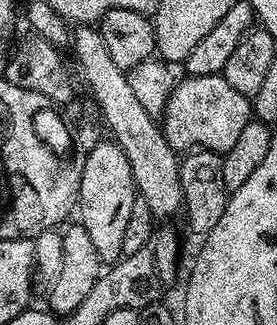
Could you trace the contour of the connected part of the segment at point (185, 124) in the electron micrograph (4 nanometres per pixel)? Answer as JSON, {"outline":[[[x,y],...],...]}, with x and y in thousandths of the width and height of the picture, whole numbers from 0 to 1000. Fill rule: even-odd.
{"outline":[[[805,228],[744,237],[679,231],[653,240],[614,286],[614,311],[599,311],[585,357],[585,388],[599,434],[639,471],[711,458],[805,471],[856,440],[874,397],[888,397],[888,385],[913,375],[913,366],[913,320],[899,295],[841,274]]]}

